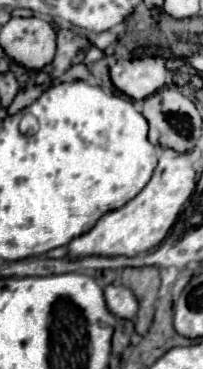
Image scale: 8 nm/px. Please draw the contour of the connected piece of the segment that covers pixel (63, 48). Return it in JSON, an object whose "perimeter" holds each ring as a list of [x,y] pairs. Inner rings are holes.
{"perimeter":[[[62,26],[56,32],[56,36],[58,36],[58,50],[52,60],[52,72],[56,76],[60,76],[62,72],[66,72],[72,66],[72,60],[80,50],[88,52],[94,44],[82,32],[78,32],[70,26]]]}

